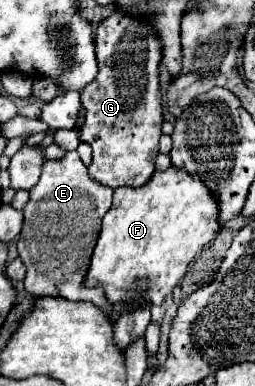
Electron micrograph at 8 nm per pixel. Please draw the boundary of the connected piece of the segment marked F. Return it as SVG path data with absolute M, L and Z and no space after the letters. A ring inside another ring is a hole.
M170 167L166 171L156 171L144 187L114 189L114 203L102 219L102 231L92 253L88 275L84 279L86 287L100 287L104 291L106 301L112 307L112 311L108 313L108 321L116 323L116 319L120 319L122 303L124 303L124 311L162 305L164 299L182 281L188 263L210 241L214 241L216 233L220 231L216 215L218 215L216 199L204 187L204 183L194 175L188 175L186 171L176 167Z

